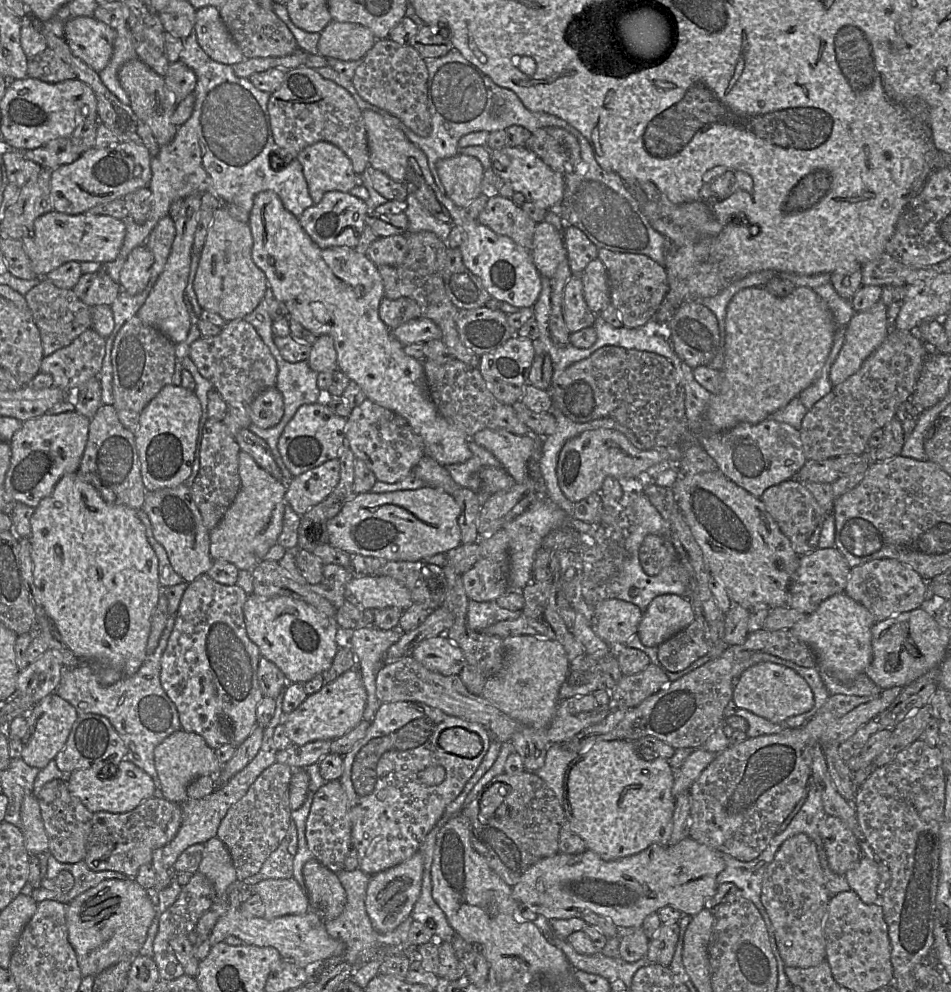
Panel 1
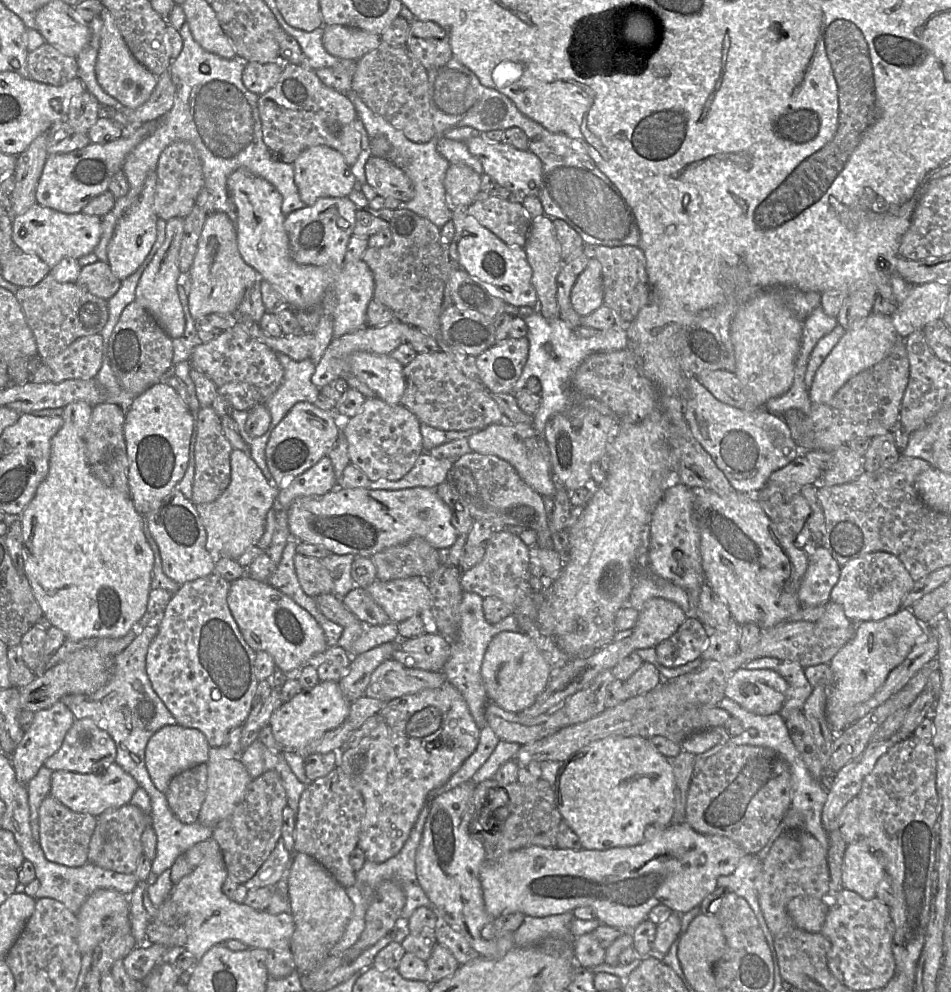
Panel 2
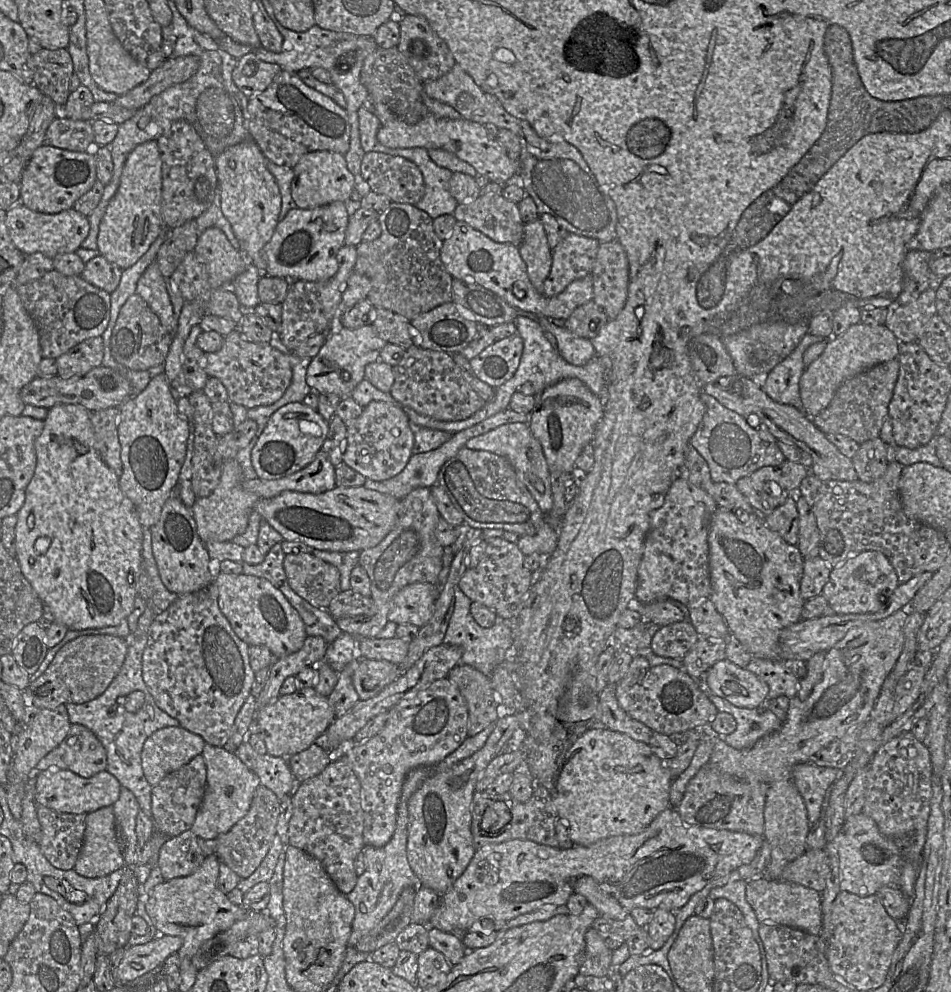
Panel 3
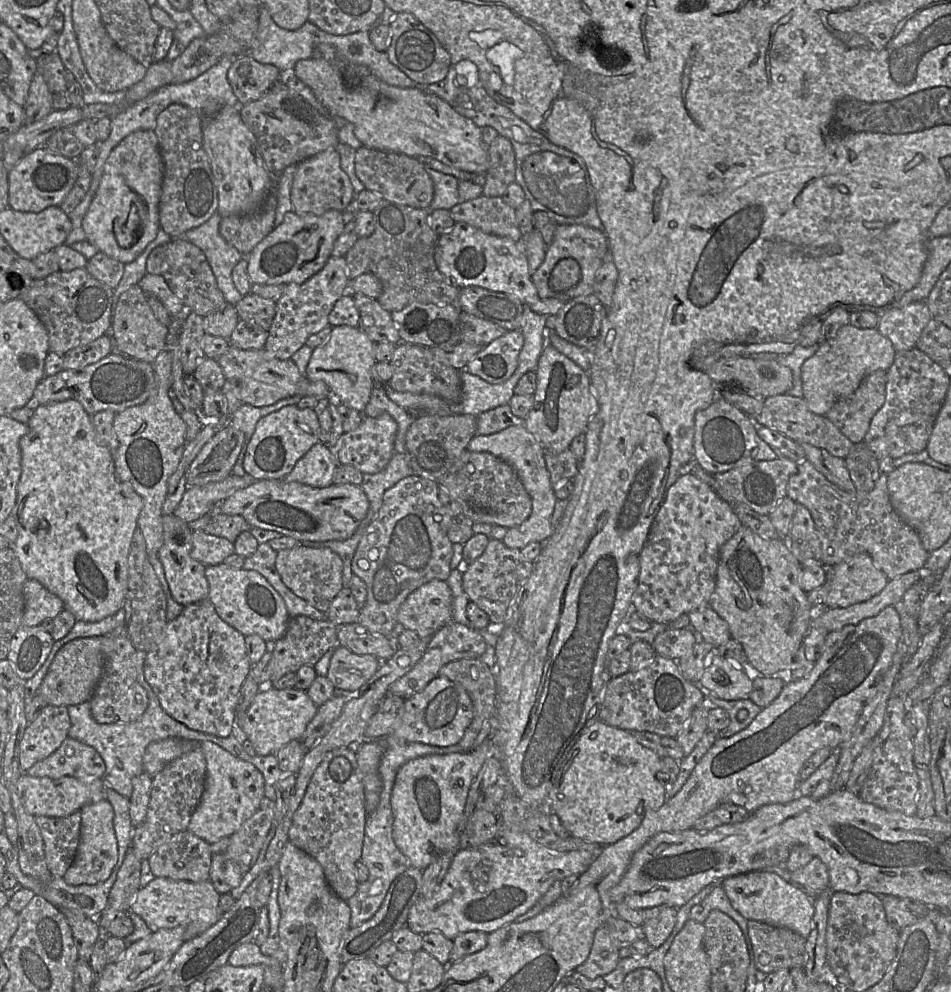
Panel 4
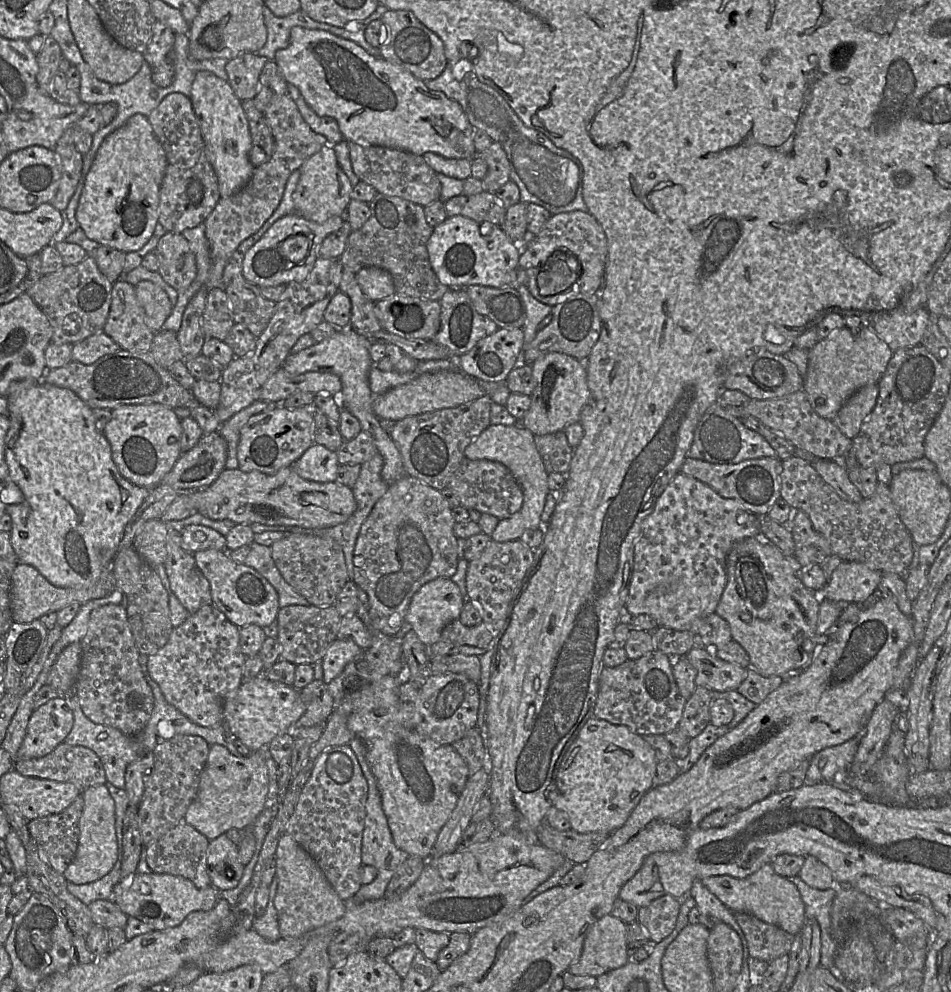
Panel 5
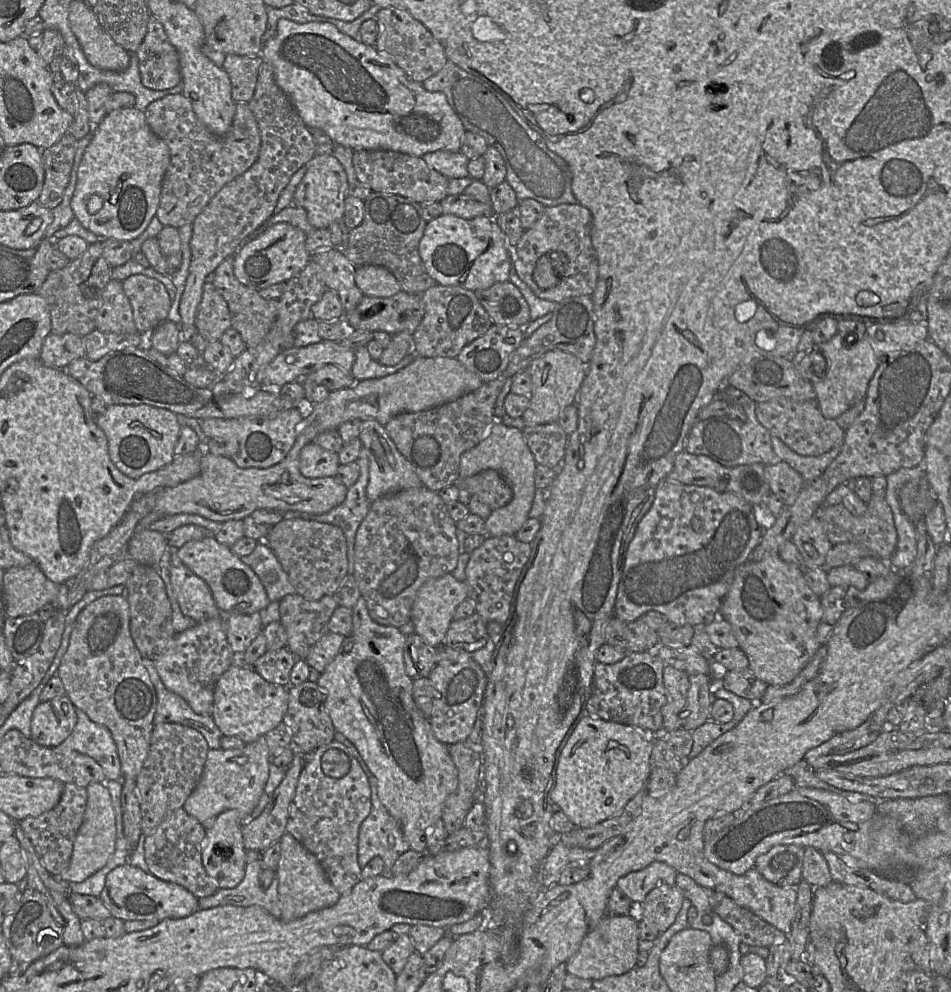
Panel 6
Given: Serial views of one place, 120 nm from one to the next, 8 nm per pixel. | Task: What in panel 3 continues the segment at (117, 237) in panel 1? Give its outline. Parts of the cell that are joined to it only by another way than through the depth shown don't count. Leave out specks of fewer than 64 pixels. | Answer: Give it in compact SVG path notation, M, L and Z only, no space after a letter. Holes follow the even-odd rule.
M20 202L6 211L5 224L11 242L24 256L39 252L51 259L58 254L75 252L81 248L90 230L88 216L73 208L46 214L32 211Z

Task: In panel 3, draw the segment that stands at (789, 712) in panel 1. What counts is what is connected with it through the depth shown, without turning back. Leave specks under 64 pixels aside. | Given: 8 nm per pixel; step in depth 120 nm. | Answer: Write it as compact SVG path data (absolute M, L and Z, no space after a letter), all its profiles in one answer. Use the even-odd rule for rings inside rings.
M728 659L715 663L701 679L705 680L709 693L736 707L755 709L767 700L768 685L754 673Z

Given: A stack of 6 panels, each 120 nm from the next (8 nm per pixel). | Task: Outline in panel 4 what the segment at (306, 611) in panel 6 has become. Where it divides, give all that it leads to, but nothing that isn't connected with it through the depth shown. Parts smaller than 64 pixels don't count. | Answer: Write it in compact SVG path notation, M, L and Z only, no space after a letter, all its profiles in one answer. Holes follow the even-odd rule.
M307 616L289 617L285 634L272 647L271 677L269 686L274 687L282 676L297 672L303 665L314 666L331 649L338 644L338 627L329 619L318 621Z

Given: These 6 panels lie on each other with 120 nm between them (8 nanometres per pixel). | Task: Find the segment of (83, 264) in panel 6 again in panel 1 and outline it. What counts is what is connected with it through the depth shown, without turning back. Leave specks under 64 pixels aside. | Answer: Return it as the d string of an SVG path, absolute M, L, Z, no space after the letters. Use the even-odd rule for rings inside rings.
M44 277L39 278L39 284L30 289L24 297L40 332L45 357L68 346L80 334L92 328L92 316L91 306L82 302L73 289L61 289L50 280Z

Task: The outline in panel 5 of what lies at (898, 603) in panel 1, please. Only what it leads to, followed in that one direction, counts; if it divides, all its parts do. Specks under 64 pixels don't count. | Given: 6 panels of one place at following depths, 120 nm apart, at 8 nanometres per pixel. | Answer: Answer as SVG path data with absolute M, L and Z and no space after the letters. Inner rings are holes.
M843 561L833 572L829 582L819 593L820 598L837 603L864 603L878 589L881 583L882 573L862 562Z

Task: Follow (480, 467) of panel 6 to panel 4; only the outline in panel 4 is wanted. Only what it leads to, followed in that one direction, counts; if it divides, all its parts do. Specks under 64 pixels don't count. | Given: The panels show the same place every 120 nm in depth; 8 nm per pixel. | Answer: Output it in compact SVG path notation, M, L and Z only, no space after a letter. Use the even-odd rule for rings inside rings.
M525 425L510 426L496 433L474 436L469 442L467 449L473 452L489 452L509 463L516 471L531 498L531 514L520 525L508 528L502 542L507 547L518 549L522 549L530 542L543 544L554 530L551 525L551 517L557 497L553 490L544 458L545 448L537 437L529 432Z

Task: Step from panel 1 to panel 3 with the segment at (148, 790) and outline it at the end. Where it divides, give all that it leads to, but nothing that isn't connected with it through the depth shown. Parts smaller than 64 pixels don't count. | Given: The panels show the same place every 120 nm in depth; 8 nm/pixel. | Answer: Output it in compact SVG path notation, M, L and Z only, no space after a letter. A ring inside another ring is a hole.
M62 769L35 771L34 801L59 813L81 814L90 813L103 807L113 806L120 796L121 784L107 770L101 771L90 778Z

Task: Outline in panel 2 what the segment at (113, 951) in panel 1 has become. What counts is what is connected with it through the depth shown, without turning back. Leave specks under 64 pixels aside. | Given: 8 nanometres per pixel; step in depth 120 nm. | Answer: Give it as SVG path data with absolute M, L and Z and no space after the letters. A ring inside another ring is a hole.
M111 889L92 893L76 914L80 953L93 953L104 938L131 932L129 912L129 897L124 894Z

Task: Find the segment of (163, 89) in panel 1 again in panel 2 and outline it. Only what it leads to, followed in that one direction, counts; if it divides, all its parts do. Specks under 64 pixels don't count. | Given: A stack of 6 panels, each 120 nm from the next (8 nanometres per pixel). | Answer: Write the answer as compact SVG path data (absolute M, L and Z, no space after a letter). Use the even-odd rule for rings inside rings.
M104 8L100 17L103 27L95 69L97 81L105 92L117 99L124 107L135 109L150 98L158 83L158 77L133 56L110 11Z

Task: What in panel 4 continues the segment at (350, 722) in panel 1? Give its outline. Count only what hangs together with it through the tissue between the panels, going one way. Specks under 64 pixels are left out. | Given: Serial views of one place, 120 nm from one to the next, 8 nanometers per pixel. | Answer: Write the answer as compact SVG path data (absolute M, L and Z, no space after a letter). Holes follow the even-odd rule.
M266 685L256 694L246 712L236 716L236 730L251 741L257 755L276 754L290 741L301 740L317 710L305 690L297 687L279 690Z

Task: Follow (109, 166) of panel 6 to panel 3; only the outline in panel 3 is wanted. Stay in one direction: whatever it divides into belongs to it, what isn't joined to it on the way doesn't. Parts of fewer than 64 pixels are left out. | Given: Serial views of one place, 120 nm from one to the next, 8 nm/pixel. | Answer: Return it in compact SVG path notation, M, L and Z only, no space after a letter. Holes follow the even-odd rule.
M156 140L135 147L127 157L119 188L110 200L99 225L97 249L107 261L125 270L134 265L164 227L161 213L161 159Z

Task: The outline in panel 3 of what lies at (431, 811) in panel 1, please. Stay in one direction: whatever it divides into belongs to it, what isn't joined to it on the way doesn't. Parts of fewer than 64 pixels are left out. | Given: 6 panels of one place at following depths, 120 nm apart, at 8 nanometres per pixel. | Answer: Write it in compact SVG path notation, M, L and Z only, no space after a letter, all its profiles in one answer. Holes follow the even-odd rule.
M441 678L426 690L419 691L414 697L401 700L389 709L386 724L378 734L361 743L351 743L343 748L343 753L349 758L361 785L363 839L366 846L380 848L390 841L396 829L397 807L407 774L418 766L435 765L455 751L468 738L468 721L468 706L460 690L448 678Z

